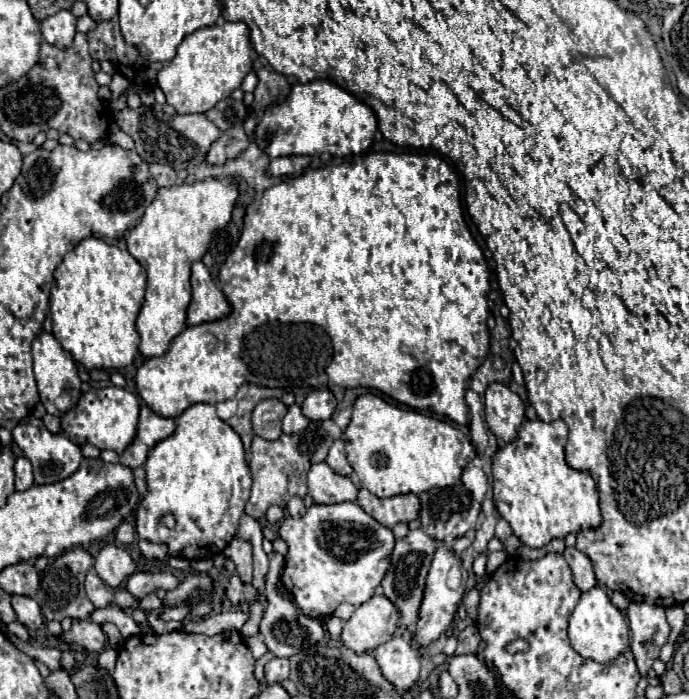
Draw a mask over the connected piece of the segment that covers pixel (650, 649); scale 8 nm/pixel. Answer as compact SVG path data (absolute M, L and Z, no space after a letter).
M631 602L627 614L631 628L631 652L641 676L647 676L653 660L659 658L659 650L671 634L671 626L661 606Z

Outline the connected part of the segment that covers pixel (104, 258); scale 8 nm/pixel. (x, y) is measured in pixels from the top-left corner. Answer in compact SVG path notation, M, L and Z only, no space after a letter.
M85 238L77 244L57 266L55 282L51 288L51 320L53 320L53 336L63 346L71 358L85 368L125 368L133 364L139 346L139 334L135 330L135 318L145 300L145 270L143 266L127 252L117 246L105 244L99 238Z

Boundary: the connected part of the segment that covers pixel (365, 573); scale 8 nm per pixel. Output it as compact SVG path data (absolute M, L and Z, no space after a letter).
M341 502L331 506L313 504L299 518L283 518L279 526L279 536L289 544L289 556L285 560L281 582L293 594L295 604L301 608L301 612L311 618L331 616L341 602L351 602L355 606L367 602L375 594L375 588L381 584L389 568L391 550L395 544L393 532L379 524L375 518L371 518L357 502Z

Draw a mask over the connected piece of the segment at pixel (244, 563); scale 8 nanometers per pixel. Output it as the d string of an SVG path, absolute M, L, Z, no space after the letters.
M233 538L223 554L233 560L239 578L249 584L253 576L253 546L243 538Z

